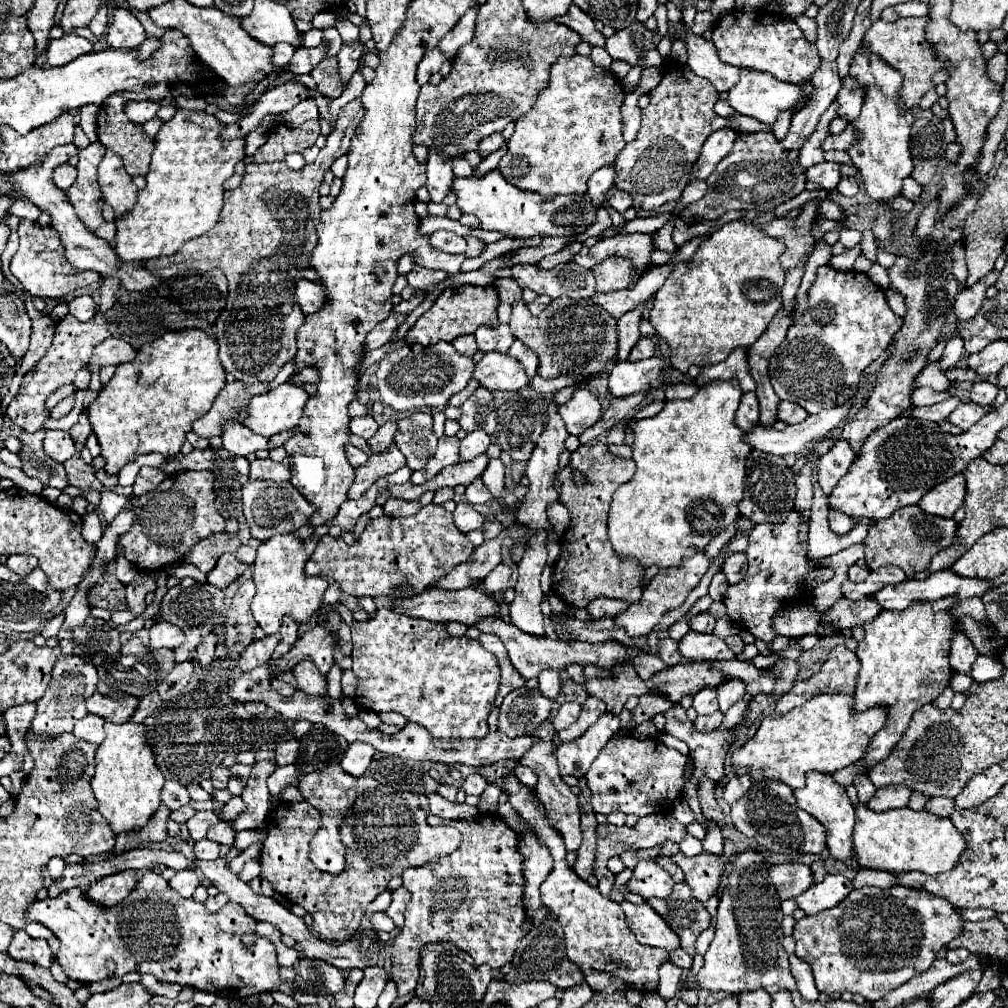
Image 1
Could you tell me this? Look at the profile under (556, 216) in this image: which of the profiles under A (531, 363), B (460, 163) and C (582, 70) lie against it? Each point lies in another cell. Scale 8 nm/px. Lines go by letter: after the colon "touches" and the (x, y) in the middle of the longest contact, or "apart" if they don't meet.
A: apart
B: touches (464, 176)
C: touches (535, 192)

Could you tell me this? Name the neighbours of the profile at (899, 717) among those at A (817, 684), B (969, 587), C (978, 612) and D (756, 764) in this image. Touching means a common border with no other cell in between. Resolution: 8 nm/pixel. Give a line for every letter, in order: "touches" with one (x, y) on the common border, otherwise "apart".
A: touches (858, 672)
B: touches (921, 600)
C: touches (953, 609)
D: touches (866, 710)

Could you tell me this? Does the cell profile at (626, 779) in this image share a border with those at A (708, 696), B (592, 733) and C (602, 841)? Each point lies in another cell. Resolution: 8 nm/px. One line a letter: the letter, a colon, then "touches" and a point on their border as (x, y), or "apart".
A: apart
B: touches (599, 753)
C: touches (654, 814)

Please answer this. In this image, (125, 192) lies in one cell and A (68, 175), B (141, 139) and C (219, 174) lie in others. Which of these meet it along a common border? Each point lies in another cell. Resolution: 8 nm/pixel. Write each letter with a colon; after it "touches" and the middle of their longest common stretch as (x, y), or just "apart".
A: apart
B: touches (122, 162)
C: touches (131, 207)

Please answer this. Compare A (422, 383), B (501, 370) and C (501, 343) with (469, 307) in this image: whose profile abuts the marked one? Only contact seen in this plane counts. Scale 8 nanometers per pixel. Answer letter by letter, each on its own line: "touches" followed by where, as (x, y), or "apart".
A: touches (428, 344)
B: apart
C: touches (486, 326)

